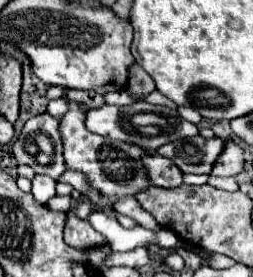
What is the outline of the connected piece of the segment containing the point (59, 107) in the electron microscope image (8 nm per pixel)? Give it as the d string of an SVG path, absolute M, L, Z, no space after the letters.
M59 97L55 101L49 101L49 105L47 105L47 113L51 117L61 117L65 113L65 109L67 109L67 101L63 97Z

